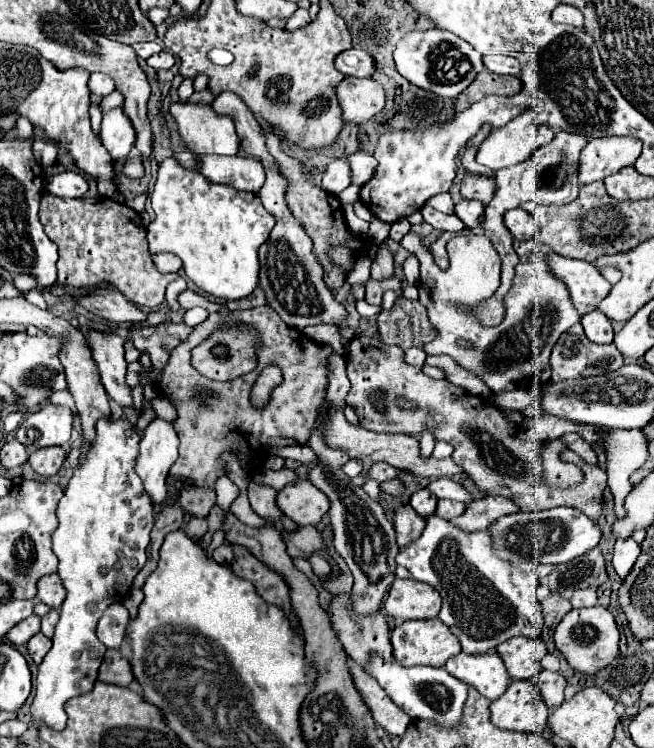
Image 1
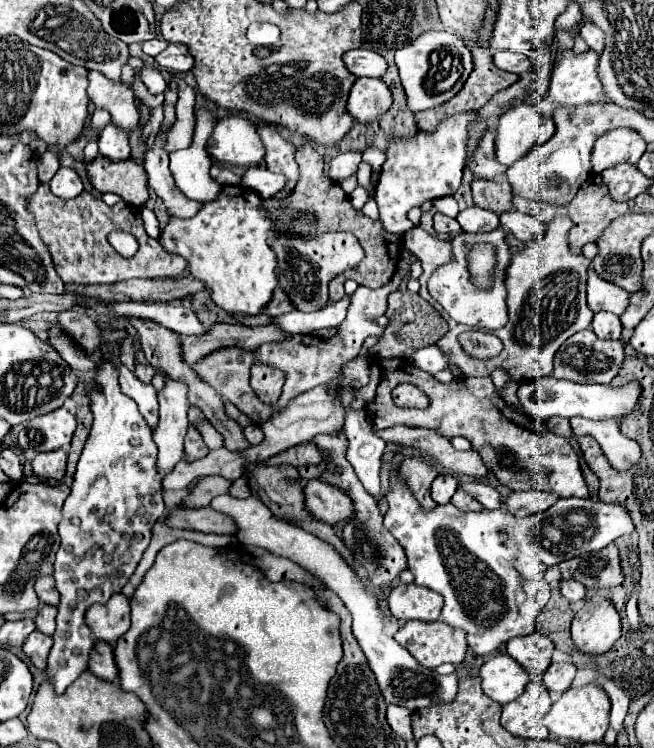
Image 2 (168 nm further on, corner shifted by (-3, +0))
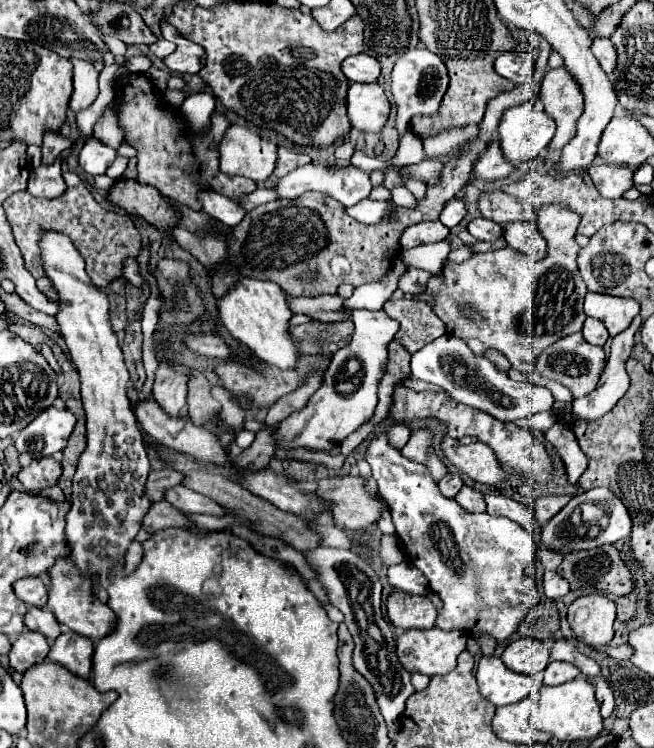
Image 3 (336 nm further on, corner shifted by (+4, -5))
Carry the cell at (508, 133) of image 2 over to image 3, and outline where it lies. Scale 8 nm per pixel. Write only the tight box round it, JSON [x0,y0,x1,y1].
[499,102,553,166]

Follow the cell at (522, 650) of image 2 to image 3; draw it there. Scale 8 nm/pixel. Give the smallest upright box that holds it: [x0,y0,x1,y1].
[501,638,549,674]

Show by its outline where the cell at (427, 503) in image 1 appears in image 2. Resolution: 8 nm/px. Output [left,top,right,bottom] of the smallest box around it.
[432,475,458,505]

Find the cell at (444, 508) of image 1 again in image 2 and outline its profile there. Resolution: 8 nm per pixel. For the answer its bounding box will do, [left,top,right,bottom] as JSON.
[452,491,484,511]

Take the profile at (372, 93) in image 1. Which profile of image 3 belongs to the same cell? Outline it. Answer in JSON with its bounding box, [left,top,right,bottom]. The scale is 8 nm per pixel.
[347,84,391,132]

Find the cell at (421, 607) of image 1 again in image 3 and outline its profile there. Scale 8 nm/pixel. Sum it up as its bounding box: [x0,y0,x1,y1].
[387,590,437,630]

